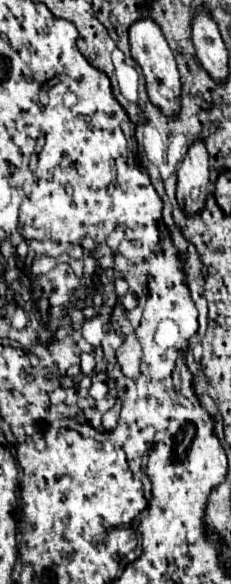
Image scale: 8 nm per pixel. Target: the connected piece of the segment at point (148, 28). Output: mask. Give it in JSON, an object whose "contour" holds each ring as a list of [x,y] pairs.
{"contour":[[[137,19],[129,27],[129,45],[131,45],[131,57],[143,69],[151,103],[159,105],[159,109],[163,109],[163,113],[167,113],[167,115],[177,113],[179,95],[181,95],[181,77],[179,77],[179,71],[175,65],[175,57],[161,33],[161,27],[153,19]]]}

